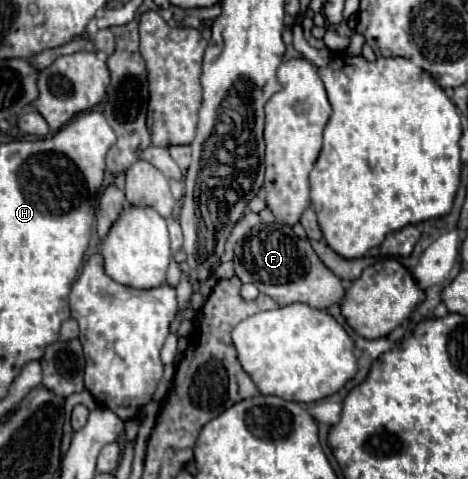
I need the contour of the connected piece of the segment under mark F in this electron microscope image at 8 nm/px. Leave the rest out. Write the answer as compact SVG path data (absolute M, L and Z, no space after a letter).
M258 224L242 240L238 240L236 246L234 246L234 274L240 278L240 282L252 282L262 294L270 296L280 306L302 302L302 304L308 304L310 308L326 310L332 304L340 304L342 298L344 298L344 288L342 288L340 278L336 278L318 260L310 242L298 238L292 232L292 228L286 226L286 224Z

